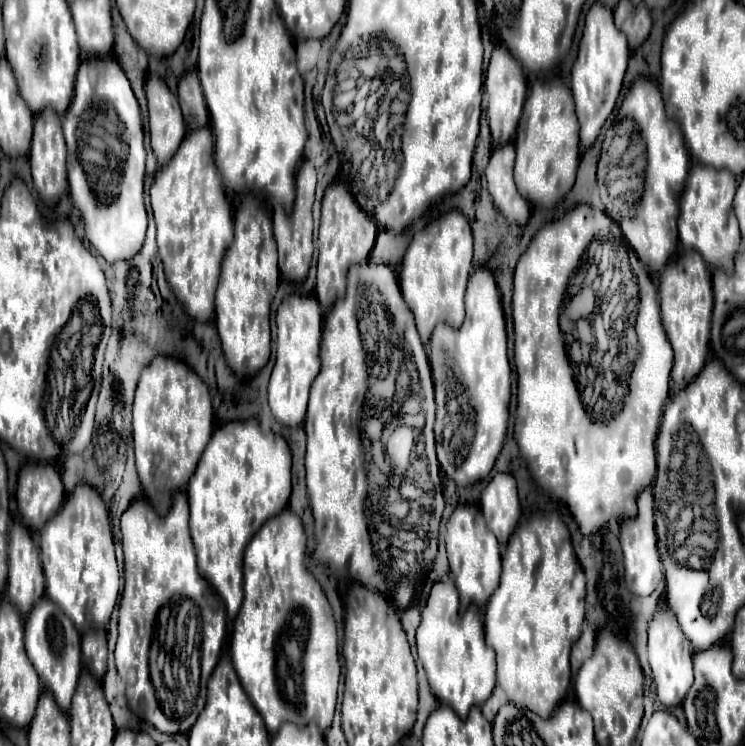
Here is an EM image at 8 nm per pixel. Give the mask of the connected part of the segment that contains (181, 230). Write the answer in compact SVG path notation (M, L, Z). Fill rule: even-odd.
M210 124L186 134L174 158L158 170L150 196L166 278L184 310L192 318L206 322L214 314L220 262L234 238L232 208L222 190L222 178L218 170L214 170L214 134Z

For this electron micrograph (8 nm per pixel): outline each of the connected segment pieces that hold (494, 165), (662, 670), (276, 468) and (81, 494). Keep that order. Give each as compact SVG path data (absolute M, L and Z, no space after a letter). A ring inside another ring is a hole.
M514 144L494 148L486 168L488 190L496 208L516 224L526 224L530 218L530 202L518 194L514 182Z
M666 602L658 604L654 616L648 622L648 660L652 666L660 702L664 706L678 706L694 682L692 650L690 650L690 642L686 642L686 636L682 634L680 626L678 626L674 614L670 614L670 606L666 606Z
M258 420L246 422L226 422L218 426L208 442L196 472L188 484L190 498L190 536L198 556L198 570L204 578L212 582L226 604L226 614L230 620L236 618L242 606L242 550L246 542L262 528L262 524L278 516L290 498L292 484L292 452L282 436L264 432Z
M78 484L74 492L66 496L62 510L58 510L58 514L54 514L50 522L46 522L44 530L40 532L40 558L44 562L42 566L46 574L46 598L54 602L82 634L88 630L84 626L94 624L98 628L106 628L120 592L120 570L114 554L114 538L110 530L108 508L102 496L90 484Z

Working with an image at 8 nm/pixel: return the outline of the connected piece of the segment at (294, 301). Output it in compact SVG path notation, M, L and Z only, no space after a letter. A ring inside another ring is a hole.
M292 294L282 300L276 312L276 364L268 384L268 402L274 418L286 426L298 426L304 420L308 392L320 370L320 332L322 312L314 296Z

